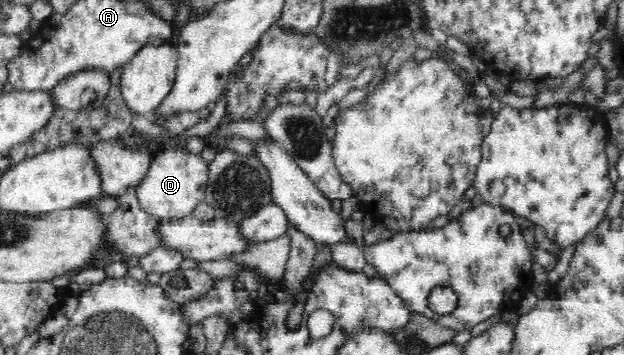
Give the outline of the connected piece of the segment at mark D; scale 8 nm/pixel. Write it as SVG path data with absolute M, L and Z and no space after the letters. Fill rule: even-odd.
M164 149L152 160L147 178L137 188L136 196L142 210L162 220L185 218L206 200L208 183L209 164L202 160L202 156Z

